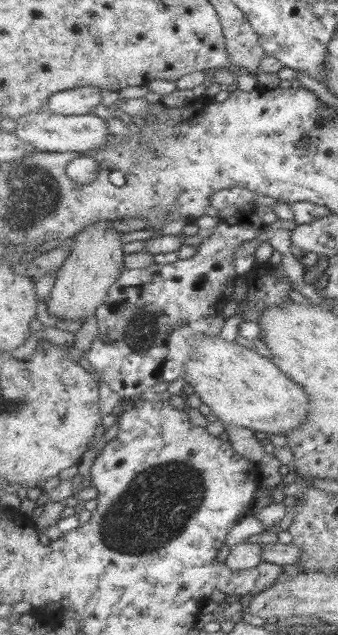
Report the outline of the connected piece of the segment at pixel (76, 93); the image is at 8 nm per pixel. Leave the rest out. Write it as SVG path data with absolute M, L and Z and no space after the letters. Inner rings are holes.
M88 85L53 94L46 109L57 115L80 116L91 113L97 105L101 105L99 87Z

